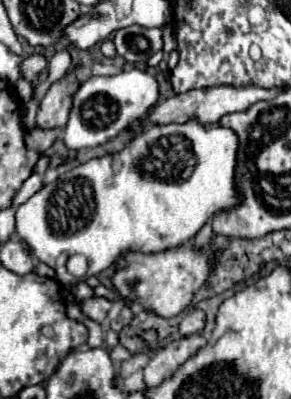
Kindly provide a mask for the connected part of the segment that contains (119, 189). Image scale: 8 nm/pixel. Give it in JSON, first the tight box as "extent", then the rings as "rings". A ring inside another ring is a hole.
{"extent":[16,118,240,286],"rings":[[[196,118],[184,124],[154,124],[124,150],[80,164],[54,184],[42,186],[18,206],[16,234],[40,262],[54,268],[62,286],[72,286],[100,274],[128,250],[152,254],[156,250],[182,246],[192,240],[214,214],[240,204],[240,192],[234,182],[236,150],[236,132],[222,126],[204,126],[196,122]],[[170,134],[180,134],[192,142],[198,162],[188,180],[158,180],[136,168],[150,146],[160,136]],[[64,254],[84,254],[88,258],[90,268],[84,278],[74,278],[66,272]]]}

